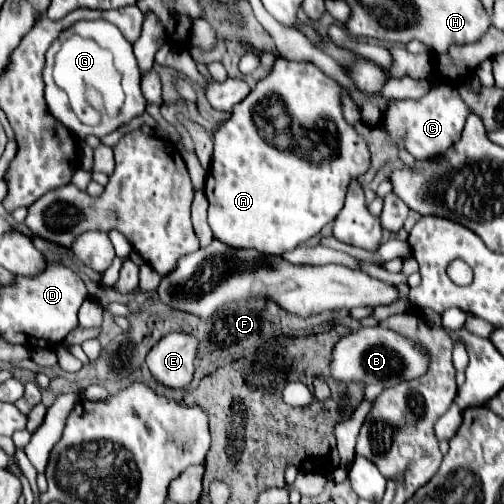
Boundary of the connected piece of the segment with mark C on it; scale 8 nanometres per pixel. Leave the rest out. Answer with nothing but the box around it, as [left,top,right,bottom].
[382,84,472,160]

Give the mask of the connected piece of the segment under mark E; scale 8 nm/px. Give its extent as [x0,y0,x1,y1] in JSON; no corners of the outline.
[146,334,198,388]

